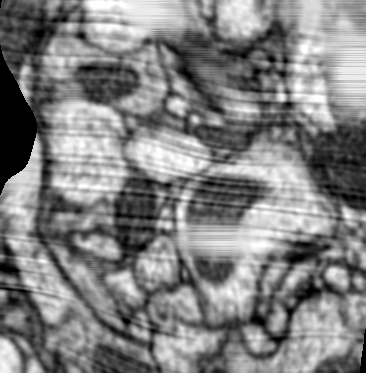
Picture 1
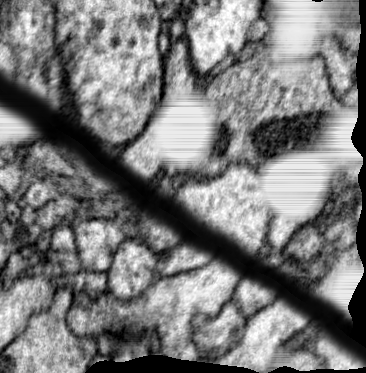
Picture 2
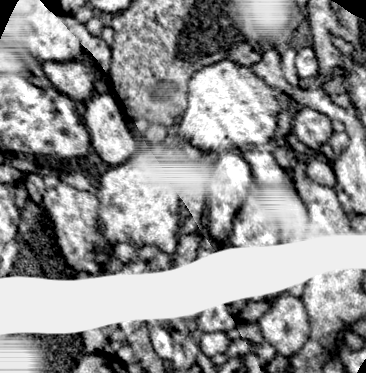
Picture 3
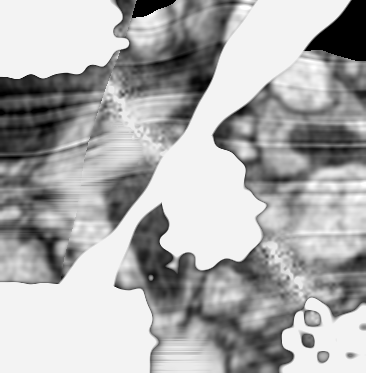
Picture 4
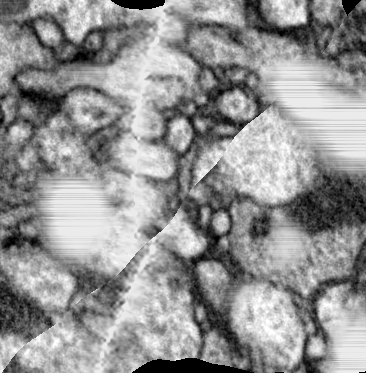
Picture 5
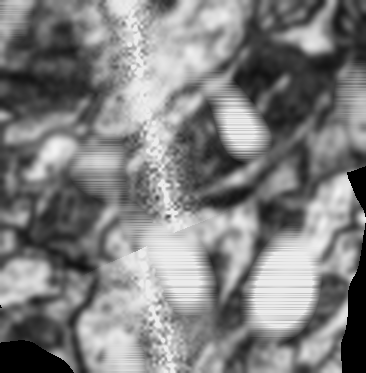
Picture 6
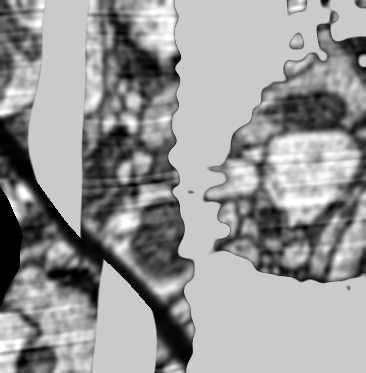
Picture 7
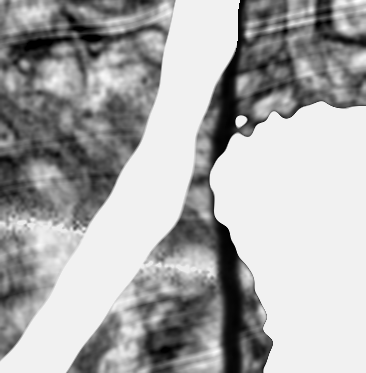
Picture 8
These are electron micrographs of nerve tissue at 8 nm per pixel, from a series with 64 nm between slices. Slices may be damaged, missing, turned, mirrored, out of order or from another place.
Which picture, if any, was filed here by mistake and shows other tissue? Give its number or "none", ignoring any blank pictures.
6

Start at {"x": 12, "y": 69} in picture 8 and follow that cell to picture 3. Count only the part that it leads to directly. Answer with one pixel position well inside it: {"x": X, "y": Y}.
{"x": 160, "y": 339}

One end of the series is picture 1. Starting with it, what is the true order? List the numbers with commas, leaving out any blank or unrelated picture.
1, 4, 7, 8, 5, 3, 2

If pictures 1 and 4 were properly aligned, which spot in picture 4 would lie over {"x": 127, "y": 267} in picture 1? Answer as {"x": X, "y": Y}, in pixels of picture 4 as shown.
{"x": 269, "y": 294}

